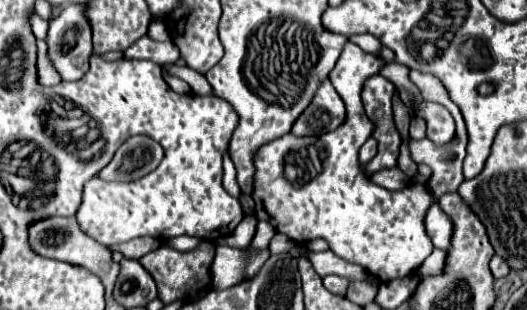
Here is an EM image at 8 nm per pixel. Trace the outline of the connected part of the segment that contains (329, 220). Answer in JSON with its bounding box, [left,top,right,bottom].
[254,41,436,283]

